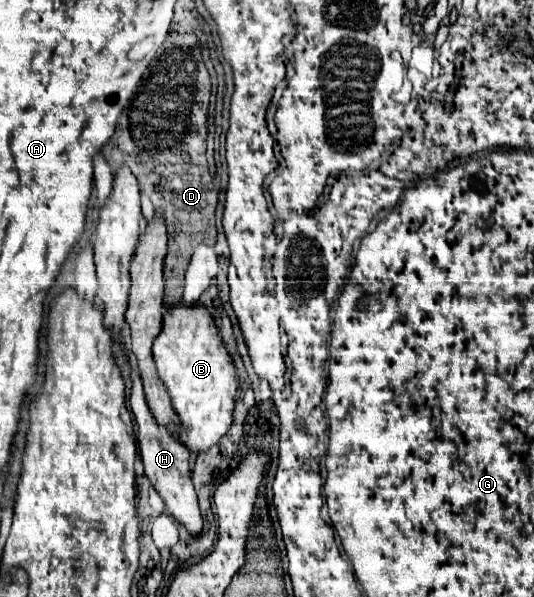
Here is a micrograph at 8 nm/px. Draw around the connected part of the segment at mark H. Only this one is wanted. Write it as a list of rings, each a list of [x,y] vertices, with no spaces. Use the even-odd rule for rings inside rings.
[[[132,374],[132,394],[130,394],[130,408],[138,424],[138,450],[144,464],[144,474],[154,486],[154,490],[160,494],[160,498],[166,504],[166,510],[192,534],[200,536],[202,532],[202,514],[198,508],[198,498],[190,480],[190,468],[188,468],[188,448],[180,444],[178,438],[174,438],[164,426],[160,426],[154,416],[148,410],[142,380]]]

